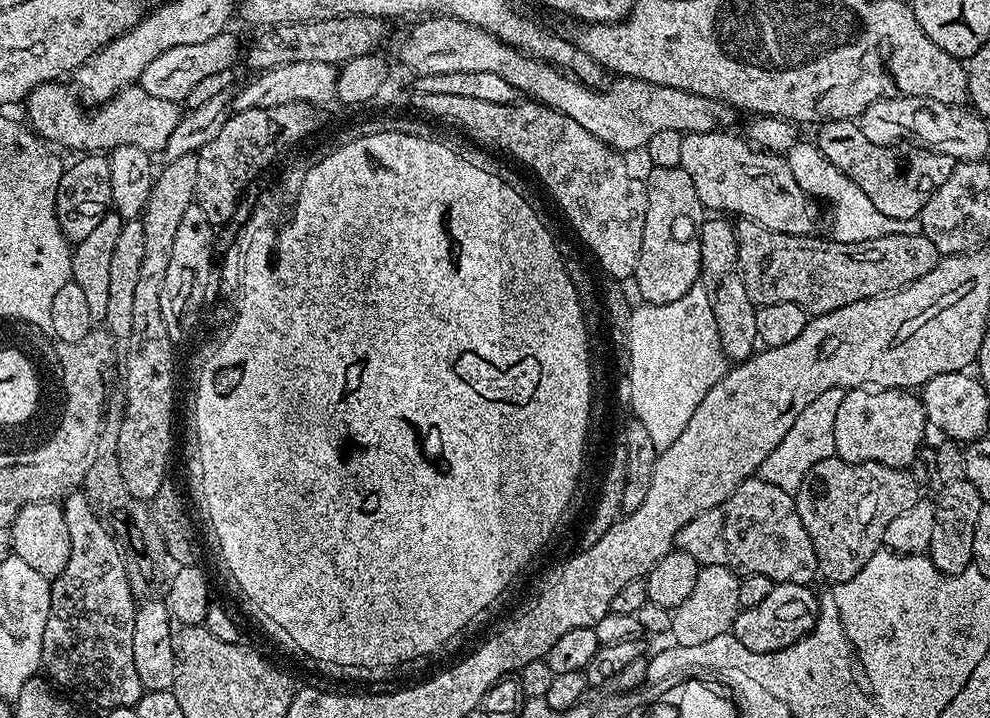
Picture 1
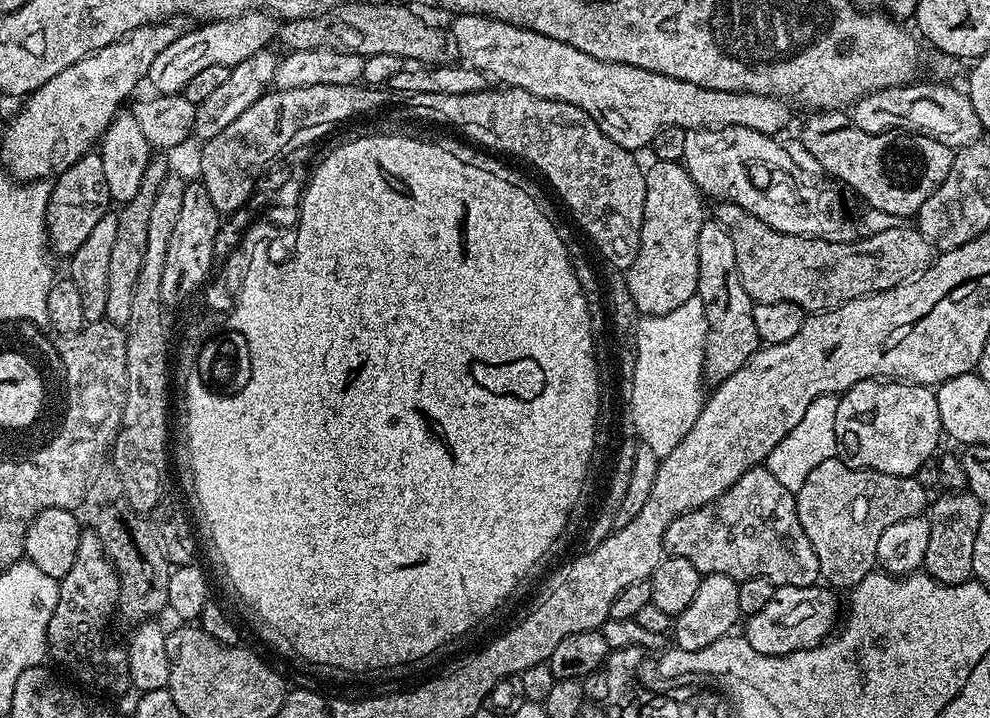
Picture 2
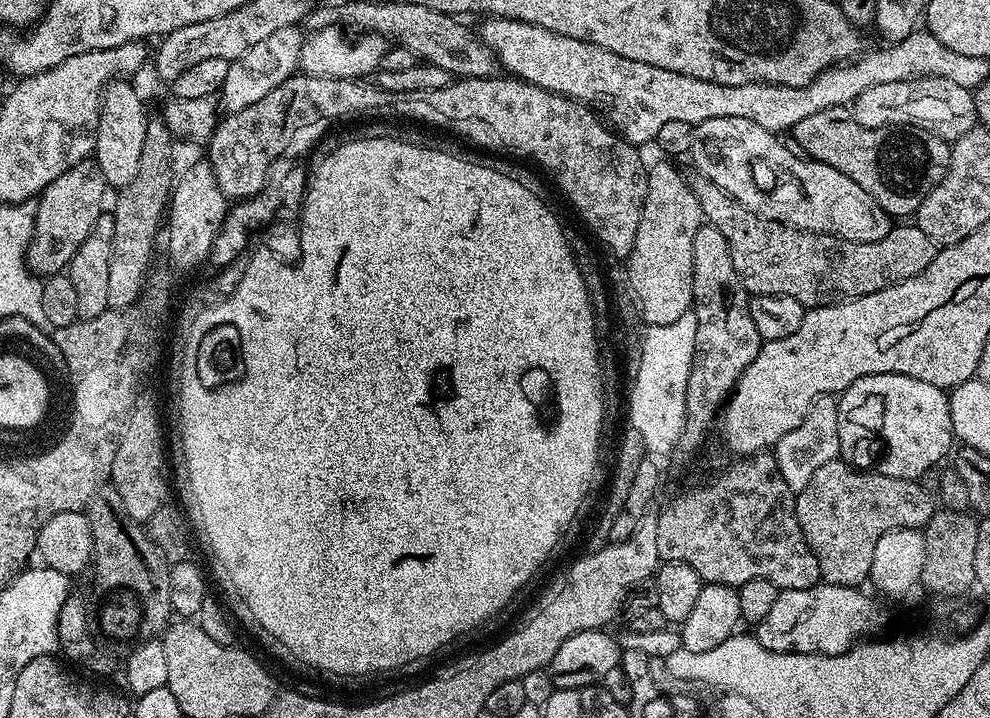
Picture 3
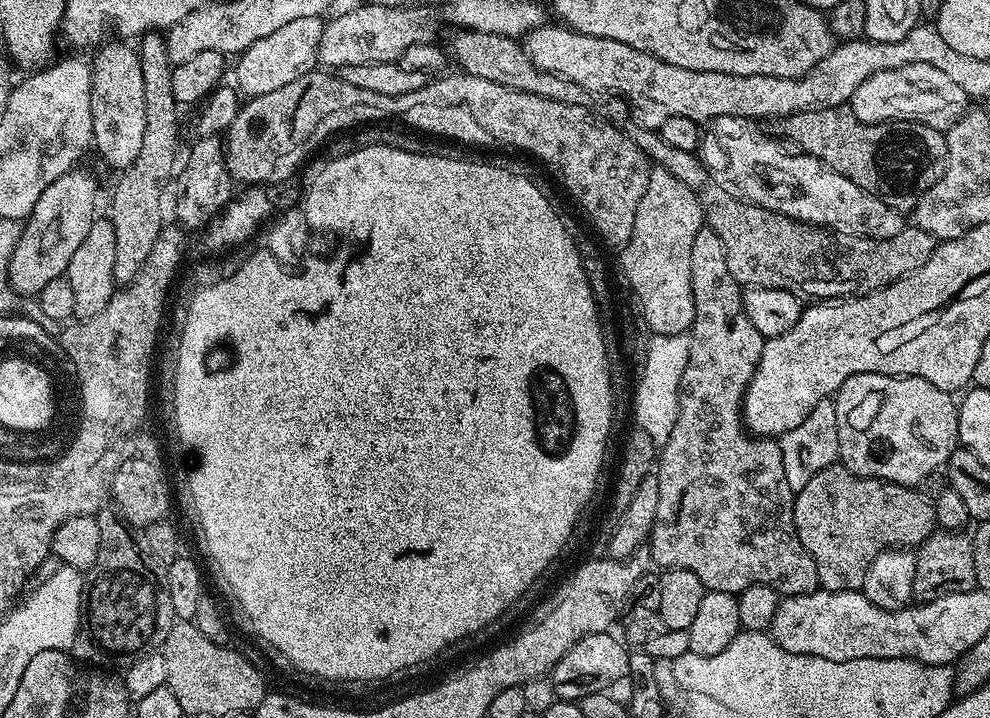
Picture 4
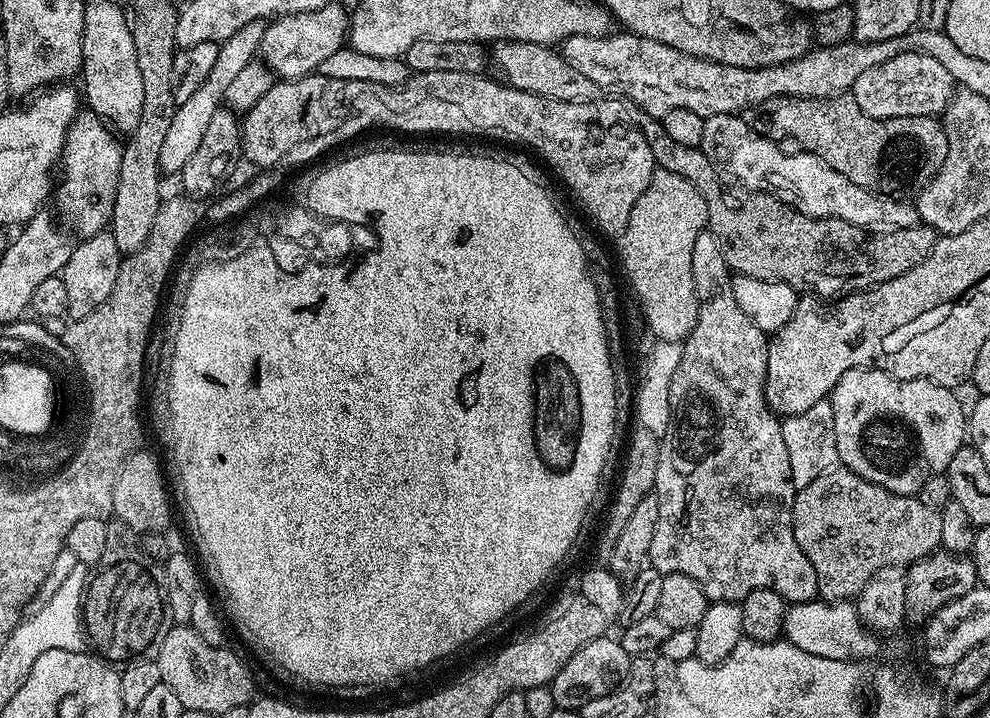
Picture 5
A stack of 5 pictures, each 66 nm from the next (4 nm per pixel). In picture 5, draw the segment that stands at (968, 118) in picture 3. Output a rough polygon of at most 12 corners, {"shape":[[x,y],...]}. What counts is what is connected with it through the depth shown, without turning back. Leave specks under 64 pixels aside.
{"shape":[[903,52],[858,74],[870,118],[939,117],[954,82],[930,54]]}

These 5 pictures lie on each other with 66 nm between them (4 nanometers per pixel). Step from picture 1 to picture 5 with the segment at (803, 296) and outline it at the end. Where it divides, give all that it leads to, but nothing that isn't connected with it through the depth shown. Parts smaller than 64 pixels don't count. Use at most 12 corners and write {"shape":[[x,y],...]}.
{"shape":[[657,117],[638,127],[657,165],[708,207],[737,276],[821,298],[914,270],[938,234],[807,216],[724,188],[704,151]]}

